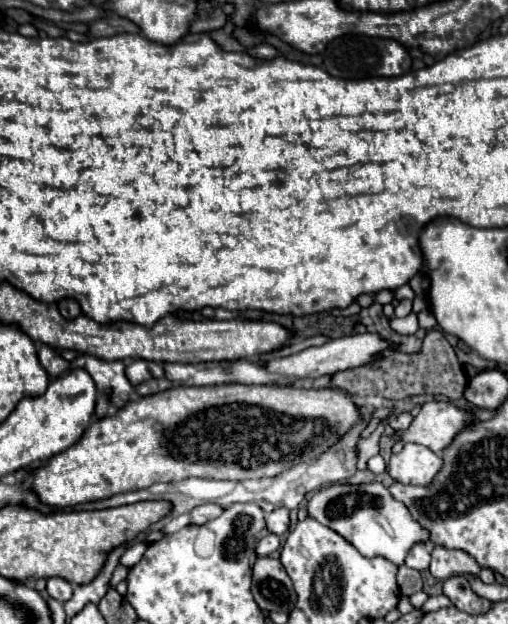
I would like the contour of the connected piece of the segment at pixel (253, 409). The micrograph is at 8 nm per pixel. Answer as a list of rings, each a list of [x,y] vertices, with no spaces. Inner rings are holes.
[[[224,383],[224,385],[210,385],[210,387],[170,387],[158,395],[140,397],[138,401],[128,401],[122,409],[116,411],[112,417],[102,417],[92,421],[90,429],[66,451],[52,455],[48,461],[44,461],[40,467],[32,471],[32,483],[30,489],[38,495],[40,503],[52,505],[52,507],[74,507],[78,503],[86,501],[98,501],[108,499],[118,493],[128,493],[136,489],[146,489],[152,483],[158,481],[180,481],[188,477],[202,477],[202,479],[222,479],[222,481],[244,481],[244,479],[262,479],[262,477],[276,477],[278,473],[304,463],[304,459],[316,459],[322,455],[332,443],[336,443],[338,437],[342,437],[346,431],[354,427],[354,423],[360,419],[358,407],[350,395],[332,391],[332,389],[298,389],[298,387],[278,387],[278,385],[242,385],[242,383]]]

